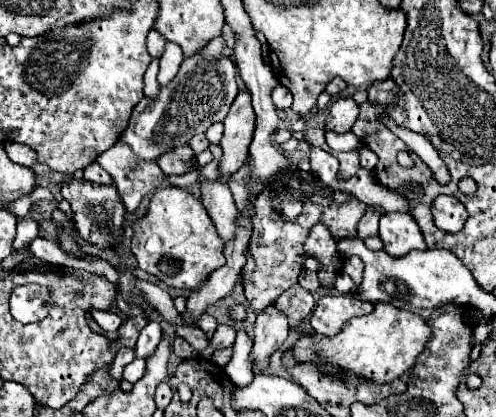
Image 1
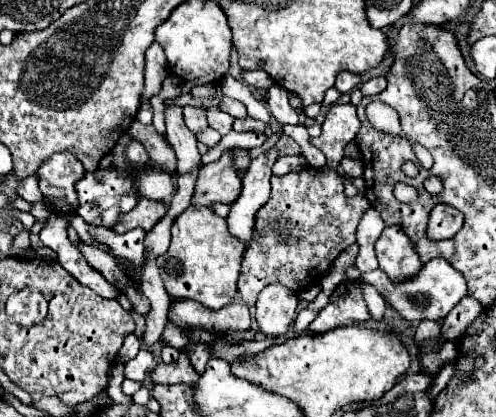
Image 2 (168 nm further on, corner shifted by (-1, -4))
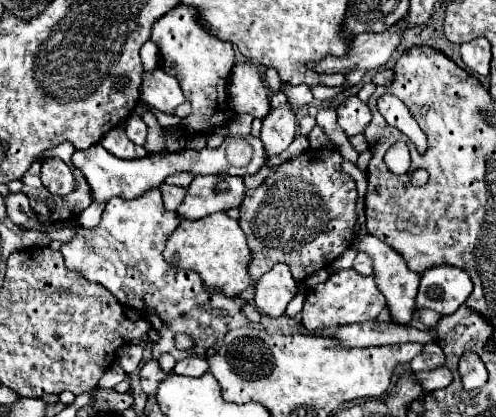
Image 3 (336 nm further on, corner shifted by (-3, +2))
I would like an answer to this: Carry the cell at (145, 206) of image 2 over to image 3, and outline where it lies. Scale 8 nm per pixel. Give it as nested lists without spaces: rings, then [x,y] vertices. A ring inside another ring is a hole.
[[[151,189],[131,201],[115,197],[105,205],[103,219],[95,229],[95,239],[87,237],[87,229],[81,229],[73,241],[61,247],[67,269],[81,273],[91,283],[103,285],[119,299],[121,305],[139,311],[151,321],[153,329],[161,335],[161,339],[153,345],[153,359],[159,359],[163,353],[173,353],[177,361],[189,355],[211,357],[221,349],[223,337],[231,329],[247,327],[247,317],[241,315],[241,307],[245,303],[243,299],[207,293],[195,271],[173,271],[165,263],[161,253],[179,223],[177,213],[169,213],[163,207],[161,191]],[[177,333],[191,335],[193,347],[189,353],[175,347]]]

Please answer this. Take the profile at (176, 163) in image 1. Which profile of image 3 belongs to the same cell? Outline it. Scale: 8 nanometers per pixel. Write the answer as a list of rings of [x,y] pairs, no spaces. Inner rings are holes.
[[[133,113],[133,115],[129,117],[127,125],[125,125],[127,137],[129,137],[135,145],[145,145],[145,141],[147,141],[147,131],[149,131],[149,127],[145,125],[145,121],[143,121],[139,115]]]

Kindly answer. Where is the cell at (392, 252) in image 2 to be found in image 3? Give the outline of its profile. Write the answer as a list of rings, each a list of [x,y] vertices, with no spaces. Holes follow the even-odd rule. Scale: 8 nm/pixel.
[[[367,235],[361,241],[353,243],[353,249],[357,251],[365,251],[371,259],[373,259],[373,273],[375,273],[375,281],[381,289],[381,293],[387,299],[387,305],[391,309],[391,319],[397,323],[409,323],[411,315],[415,311],[415,297],[417,297],[417,287],[419,287],[419,279],[421,275],[411,271],[407,267],[407,263],[403,261],[401,253],[397,253],[395,249],[391,249],[391,245],[387,245],[385,241],[379,241],[375,235]]]

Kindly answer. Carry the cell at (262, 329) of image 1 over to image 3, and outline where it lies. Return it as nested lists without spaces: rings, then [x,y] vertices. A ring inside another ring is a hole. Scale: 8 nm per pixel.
[[[279,263],[267,271],[255,287],[255,307],[267,317],[281,317],[297,293],[297,281],[287,265]]]

